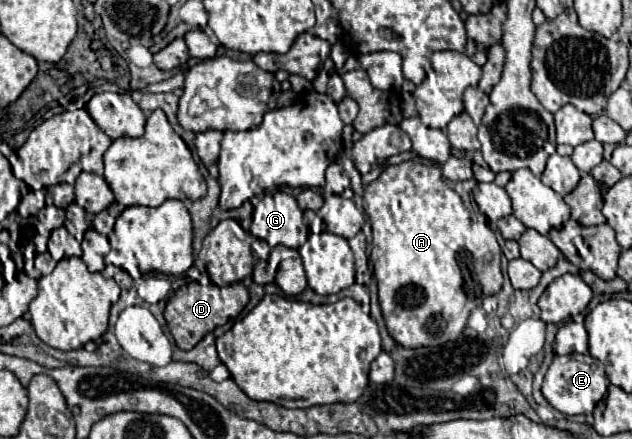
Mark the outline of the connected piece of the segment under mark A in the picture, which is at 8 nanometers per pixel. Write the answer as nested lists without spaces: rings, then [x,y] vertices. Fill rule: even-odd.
[[[404,161],[400,165],[390,165],[376,181],[368,183],[364,187],[364,203],[362,203],[362,207],[364,207],[364,213],[368,215],[372,227],[372,252],[369,259],[372,261],[373,274],[376,277],[378,295],[380,295],[380,305],[382,305],[384,321],[386,321],[386,327],[388,327],[390,335],[402,347],[408,347],[408,349],[428,347],[428,345],[434,347],[434,345],[442,345],[446,341],[454,341],[462,333],[462,329],[466,327],[466,319],[468,319],[470,311],[482,303],[482,297],[486,293],[498,293],[500,287],[502,287],[502,271],[500,271],[502,251],[500,251],[500,245],[496,241],[494,231],[488,225],[488,219],[482,213],[468,213],[468,209],[464,207],[460,195],[452,189],[452,185],[448,181],[442,181],[440,167],[424,165],[424,163],[418,163],[418,161]],[[488,253],[490,253],[492,261],[484,261],[484,257]]]

